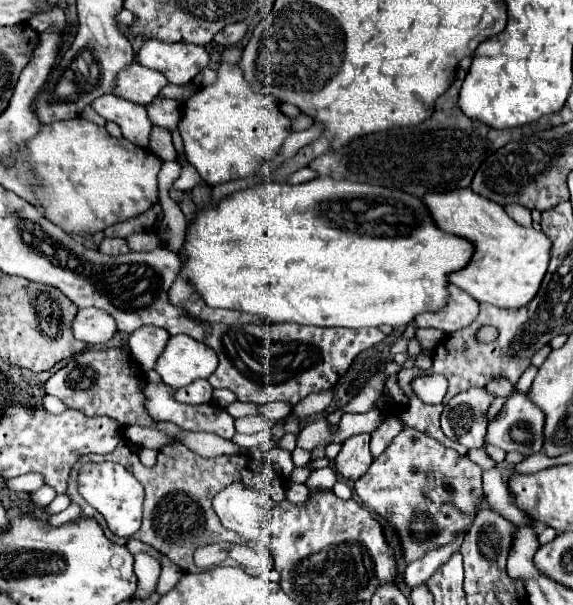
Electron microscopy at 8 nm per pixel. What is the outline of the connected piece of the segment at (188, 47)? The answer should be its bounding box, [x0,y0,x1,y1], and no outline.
[138,38,208,84]

